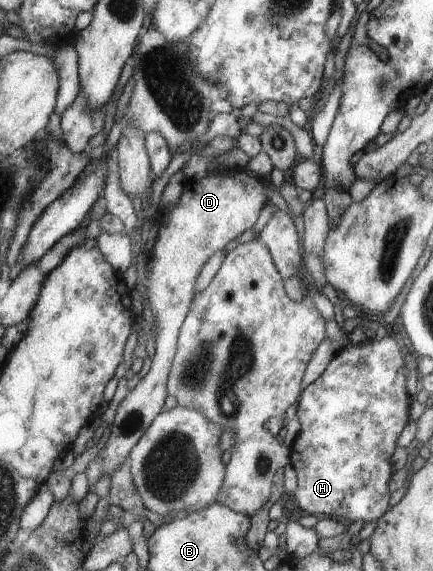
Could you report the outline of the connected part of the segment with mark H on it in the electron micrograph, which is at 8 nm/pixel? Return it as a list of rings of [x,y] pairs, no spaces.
[[[391,333],[380,342],[367,340],[344,346],[337,350],[325,372],[302,390],[296,406],[301,429],[289,446],[289,458],[298,478],[294,497],[299,508],[308,514],[341,516],[349,522],[362,519],[366,523],[378,520],[390,507],[388,482],[395,470],[389,462],[397,439],[410,420],[409,393],[405,389],[407,370],[398,342]]]

